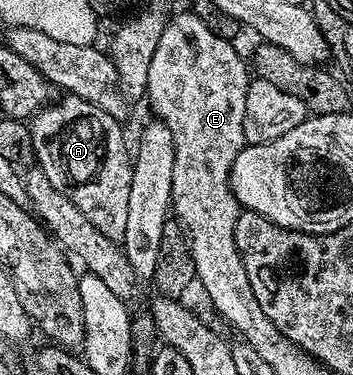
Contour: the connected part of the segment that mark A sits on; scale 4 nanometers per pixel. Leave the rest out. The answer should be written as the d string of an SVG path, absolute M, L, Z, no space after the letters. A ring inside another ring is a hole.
M68 94L60 103L49 104L31 119L35 165L46 172L46 180L78 206L78 212L108 238L123 239L126 211L130 204L132 158L124 143L121 123L77 94Z

